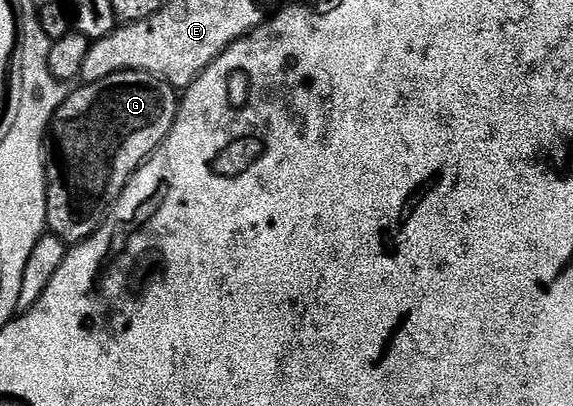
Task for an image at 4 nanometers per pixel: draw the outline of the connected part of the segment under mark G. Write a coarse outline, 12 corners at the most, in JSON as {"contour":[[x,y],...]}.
{"contour":[[146,71],[66,94],[49,122],[47,227],[105,223],[179,95]]}

